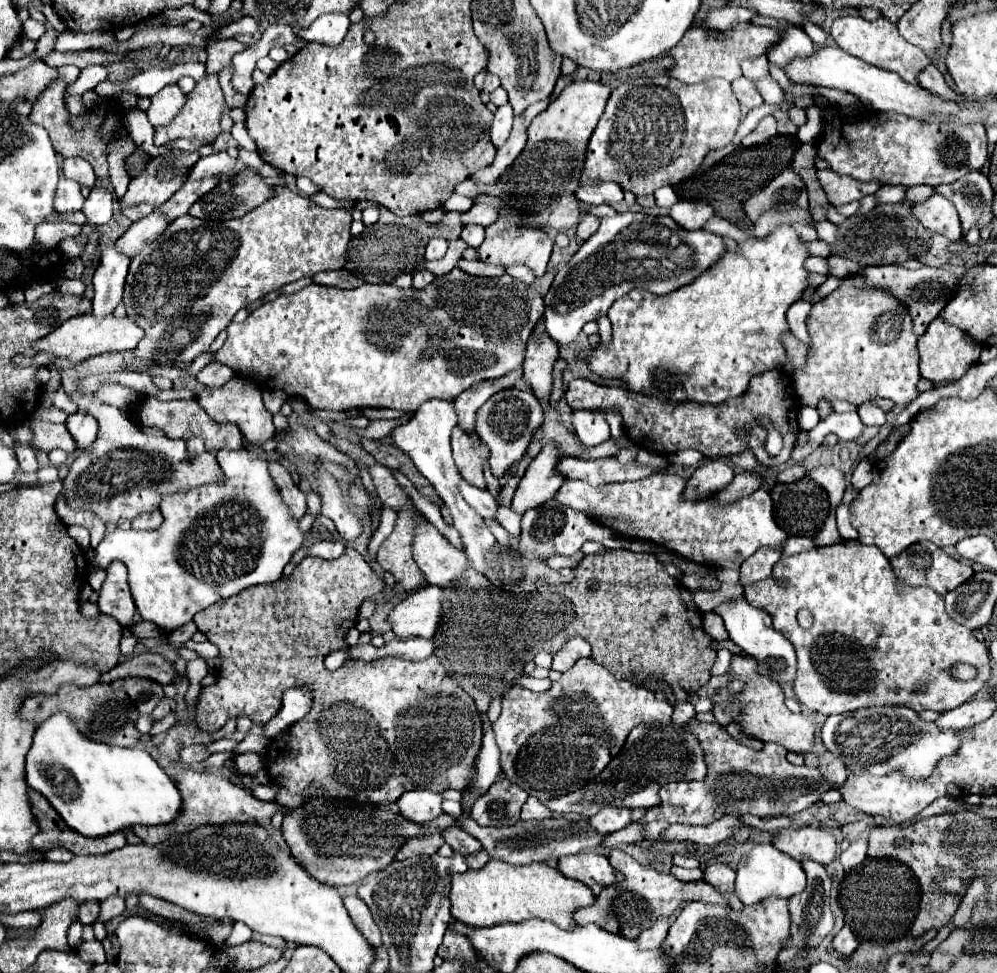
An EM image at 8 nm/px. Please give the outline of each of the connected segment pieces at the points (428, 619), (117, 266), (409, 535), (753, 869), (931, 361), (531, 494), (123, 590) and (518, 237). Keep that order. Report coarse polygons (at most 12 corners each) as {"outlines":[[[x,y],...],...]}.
{"outlines":[[[427,585],[389,611],[399,639],[431,639],[441,589]],[[103,251],[93,275],[93,315],[121,303],[129,259]],[[399,513],[377,561],[413,591],[425,579],[411,557],[415,523]],[[771,843],[737,865],[745,905],[793,897],[807,887],[801,865]],[[931,321],[919,337],[919,371],[933,383],[961,379],[981,345]],[[549,443],[531,461],[511,501],[513,511],[539,507],[565,481],[561,453]],[[111,563],[99,609],[123,627],[133,625],[135,603],[125,563]],[[497,221],[477,249],[481,261],[547,269],[553,237]]]}

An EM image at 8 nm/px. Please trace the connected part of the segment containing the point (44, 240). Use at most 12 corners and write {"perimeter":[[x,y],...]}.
{"perimeter":[[63,219],[45,221],[35,241],[55,249],[61,239],[77,237],[81,225]]}

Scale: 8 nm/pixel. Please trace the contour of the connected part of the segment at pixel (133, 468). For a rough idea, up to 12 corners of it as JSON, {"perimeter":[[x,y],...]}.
{"perimeter":[[65,391],[99,421],[63,479],[67,505],[105,525],[225,479],[213,453]]}

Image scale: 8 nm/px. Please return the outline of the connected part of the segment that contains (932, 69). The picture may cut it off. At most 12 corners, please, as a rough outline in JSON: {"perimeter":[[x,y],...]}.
{"perimeter":[[935,65],[921,69],[919,83],[931,93],[965,101],[963,95],[947,87],[941,71]]}

